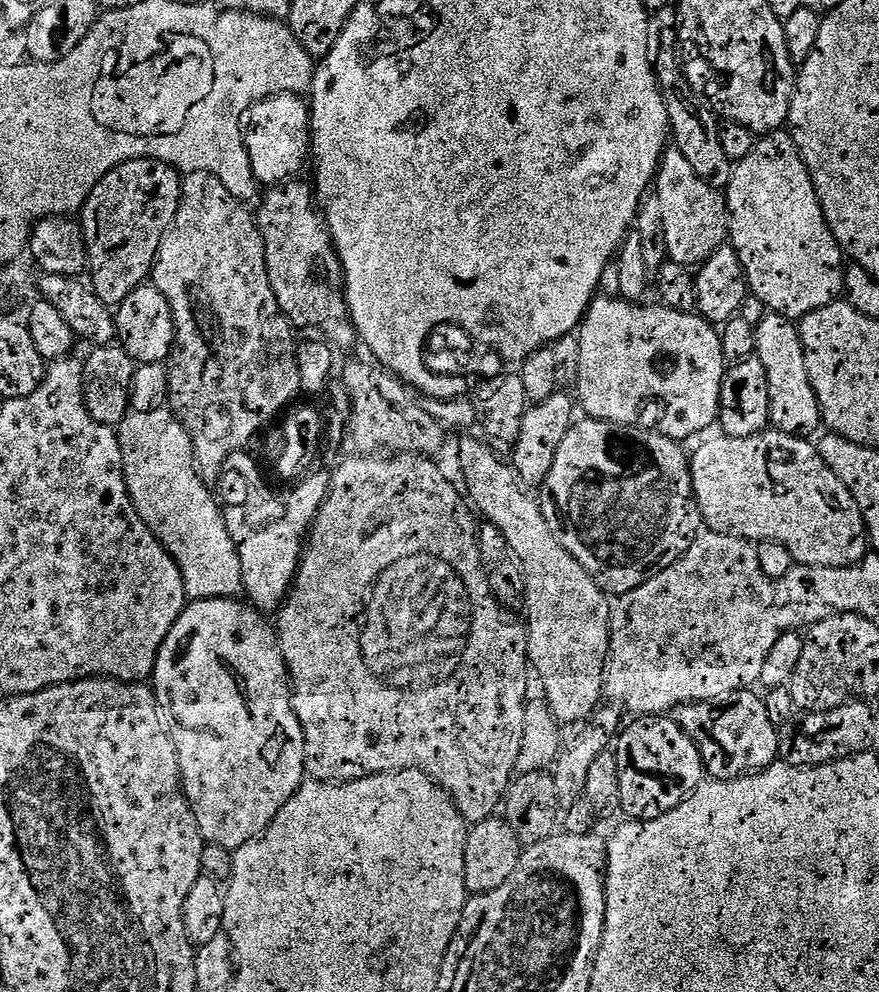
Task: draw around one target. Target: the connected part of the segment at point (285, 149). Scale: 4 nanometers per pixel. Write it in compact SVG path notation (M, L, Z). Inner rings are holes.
M283 92L280 100L268 100L260 108L250 106L244 112L244 140L248 140L248 152L252 152L252 161L247 165L264 184L274 186L278 180L284 180L299 170L310 156L310 125L308 123L309 105L300 101L294 92Z

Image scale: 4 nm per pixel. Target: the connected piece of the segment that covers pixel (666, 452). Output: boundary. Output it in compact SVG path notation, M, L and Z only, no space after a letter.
M584 418L581 421L581 424L573 423L568 429L573 428L568 433L565 431L559 437L552 454L548 476L538 488L540 489L538 507L540 513L544 515L546 526L550 526L552 537L562 546L562 550L566 550L566 554L570 554L578 562L578 566L585 568L605 593L614 594L614 576L618 576L618 594L623 594L665 559L663 556L671 550L672 543L675 542L676 535L680 532L680 527L687 522L688 508L690 512L690 484L686 477L689 475L690 468L686 463L686 452L680 449L683 447L660 432L651 432L645 428L628 428L625 424L612 424L609 420Z

